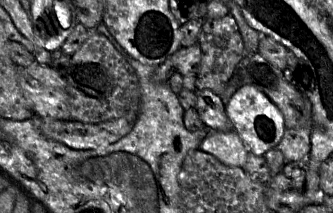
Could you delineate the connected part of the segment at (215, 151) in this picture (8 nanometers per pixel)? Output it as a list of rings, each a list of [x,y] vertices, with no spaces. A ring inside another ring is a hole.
[[[234,129],[210,131],[202,140],[199,150],[211,154],[224,165],[242,168],[249,150]]]

